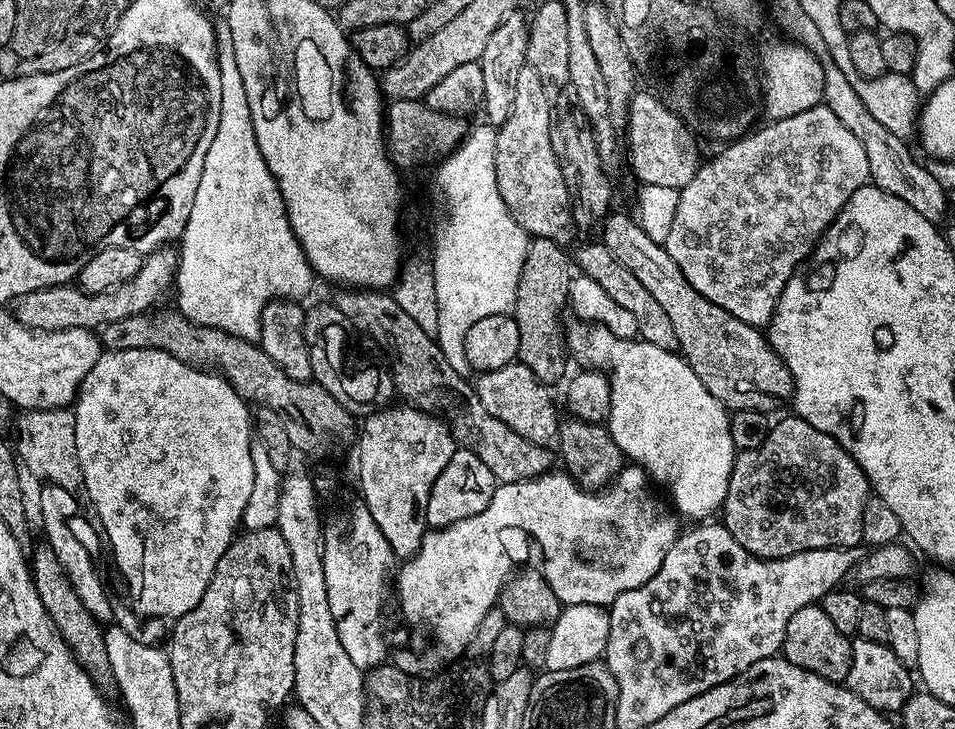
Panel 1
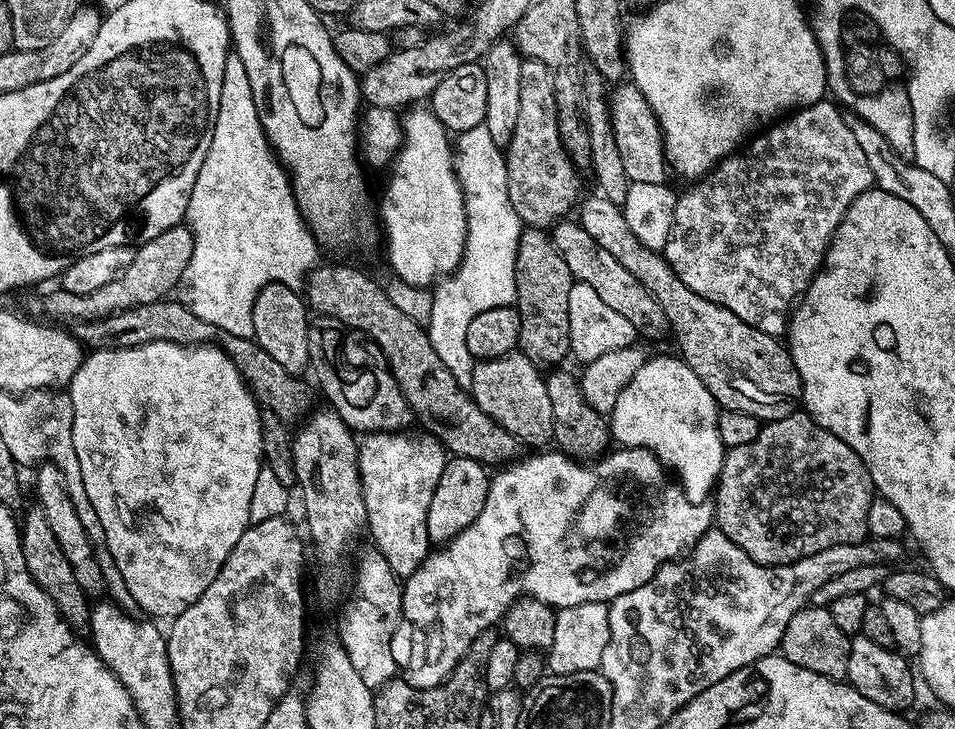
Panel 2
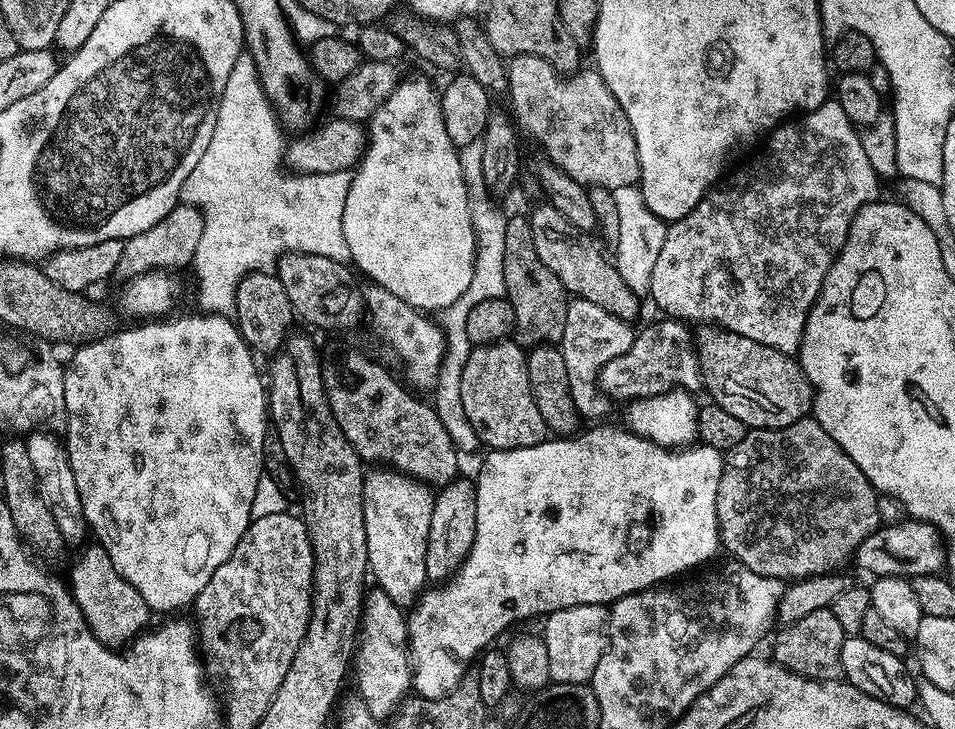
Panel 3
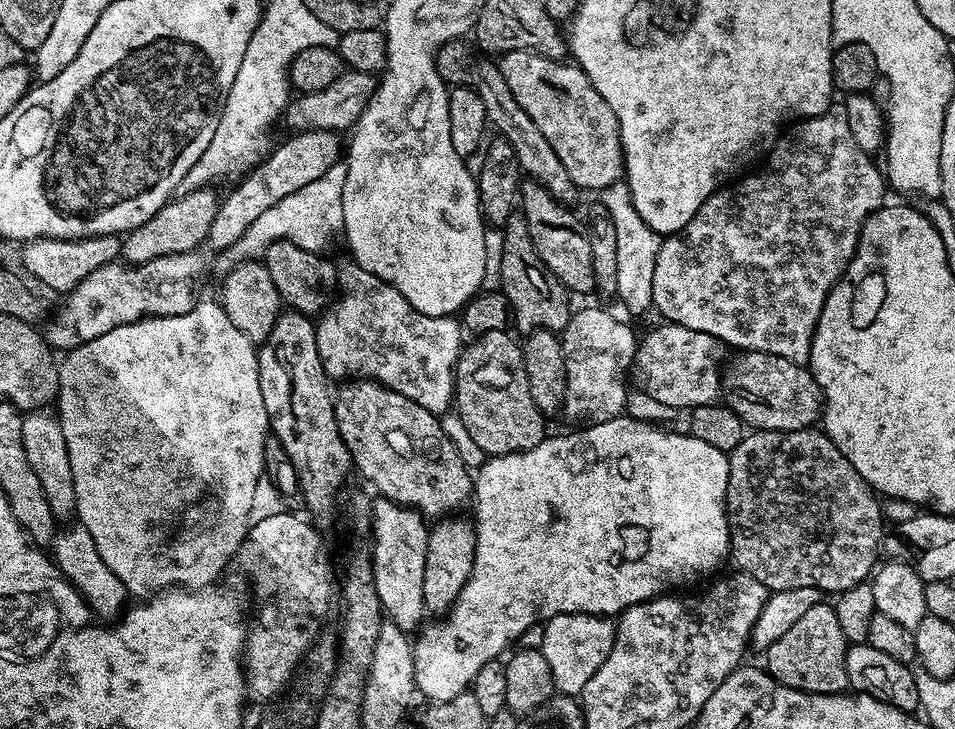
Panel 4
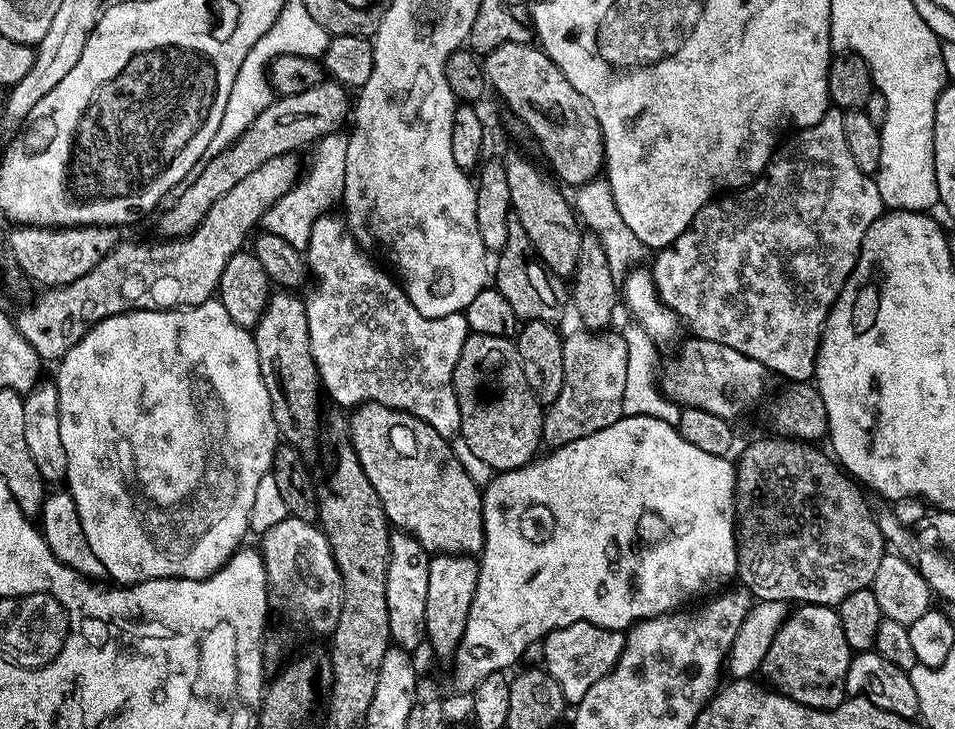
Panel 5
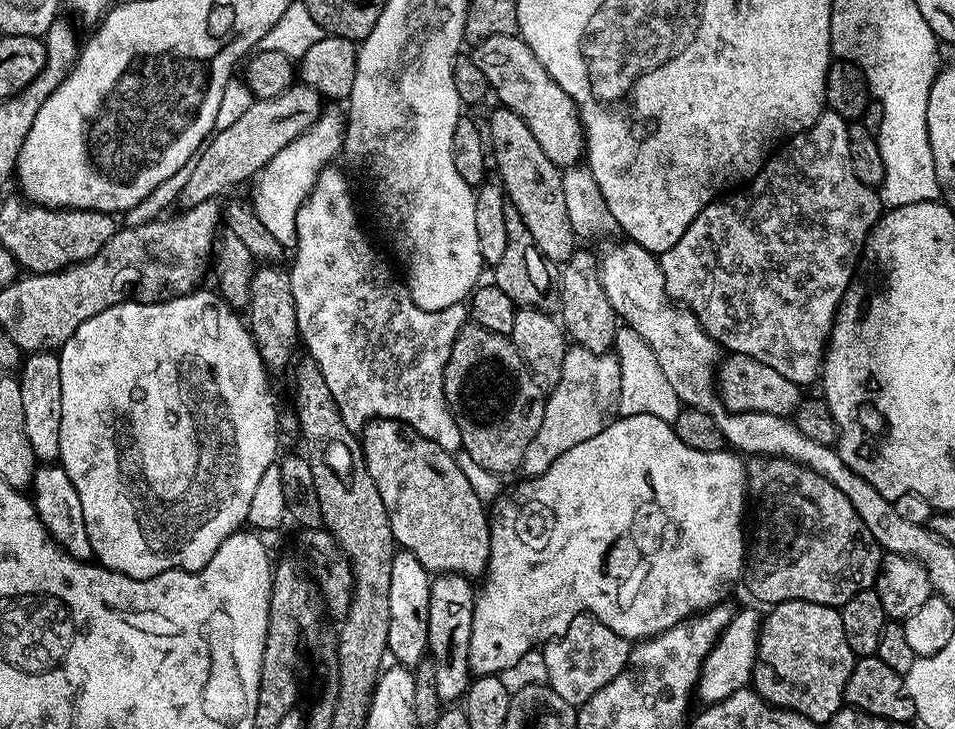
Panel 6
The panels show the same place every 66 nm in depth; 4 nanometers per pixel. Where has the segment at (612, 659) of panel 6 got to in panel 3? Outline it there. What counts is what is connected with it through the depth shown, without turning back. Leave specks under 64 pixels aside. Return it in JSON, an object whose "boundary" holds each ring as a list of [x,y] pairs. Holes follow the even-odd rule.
{"boundary":[[[579,604],[549,612],[543,621],[542,635],[546,642],[546,654],[550,654],[550,681],[554,684],[588,684],[594,670],[608,649],[608,614],[609,609],[603,604]]]}

